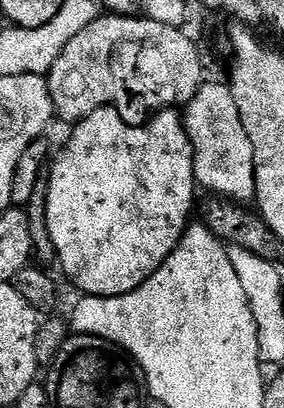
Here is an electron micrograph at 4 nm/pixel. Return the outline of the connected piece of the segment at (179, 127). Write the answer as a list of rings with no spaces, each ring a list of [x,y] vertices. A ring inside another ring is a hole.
[[[105,107],[80,120],[73,128],[76,130],[69,135],[64,150],[57,155],[56,162],[54,162],[54,157],[50,168],[47,170],[49,197],[46,199],[46,223],[49,227],[50,239],[53,240],[53,245],[56,248],[56,261],[58,265],[64,268],[65,275],[81,289],[79,292],[89,297],[126,295],[142,283],[146,283],[146,279],[150,279],[150,275],[154,275],[154,271],[158,271],[158,267],[162,267],[162,263],[170,255],[170,251],[174,251],[174,247],[180,242],[180,236],[190,224],[188,216],[192,213],[192,200],[195,199],[196,193],[198,194],[196,176],[194,175],[192,144],[184,130],[181,114],[176,111],[168,111],[172,113],[158,114],[149,125],[127,125],[120,118],[118,110],[119,108],[116,107]]]

